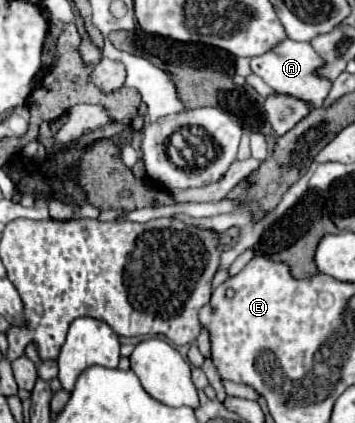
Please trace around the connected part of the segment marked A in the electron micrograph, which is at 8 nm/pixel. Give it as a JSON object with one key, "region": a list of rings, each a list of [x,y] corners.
{"region":[[[283,39],[267,53],[251,59],[251,71],[255,75],[259,75],[271,89],[275,89],[279,93],[303,97],[305,101],[309,101],[315,107],[319,107],[323,103],[323,99],[327,97],[327,93],[331,89],[329,81],[315,75],[317,67],[321,67],[321,57],[313,51],[313,47],[309,43],[299,43],[293,39]]]}

